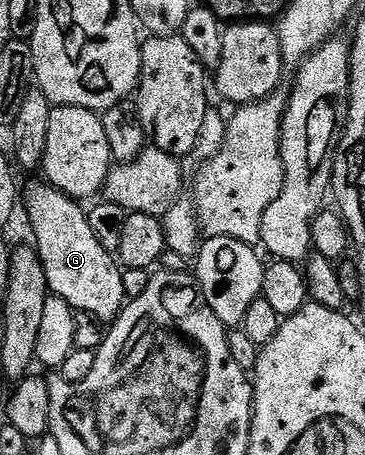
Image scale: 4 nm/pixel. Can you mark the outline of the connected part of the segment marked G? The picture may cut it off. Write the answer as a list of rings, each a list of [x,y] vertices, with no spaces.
[[[47,180],[32,181],[22,189],[22,209],[28,212],[28,221],[32,224],[32,237],[36,254],[42,259],[42,267],[46,271],[46,283],[51,296],[66,299],[70,307],[77,313],[89,313],[101,323],[115,321],[126,304],[124,296],[124,274],[117,258],[98,243],[98,235],[90,228],[85,206],[75,197],[67,197],[58,191]]]

